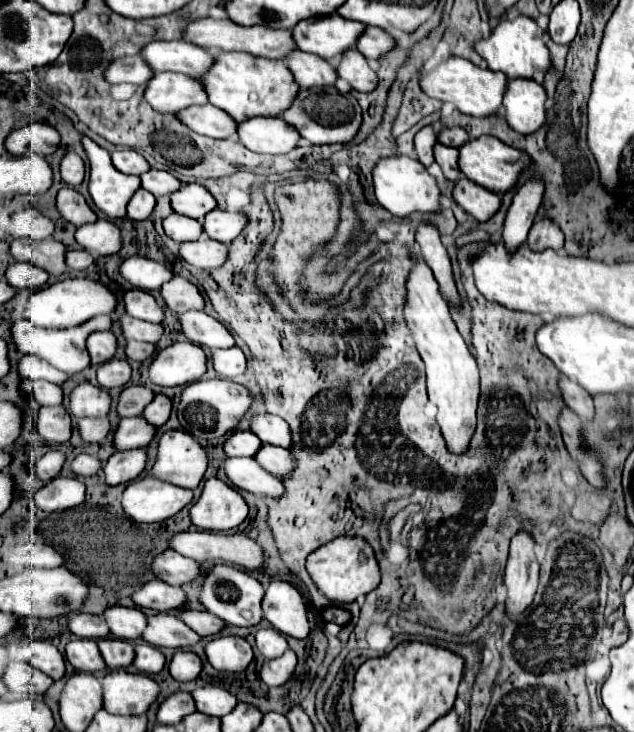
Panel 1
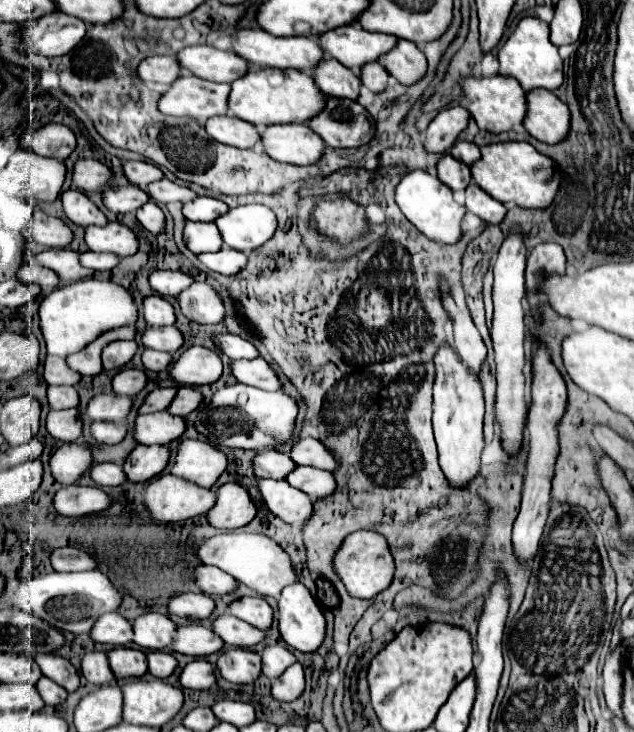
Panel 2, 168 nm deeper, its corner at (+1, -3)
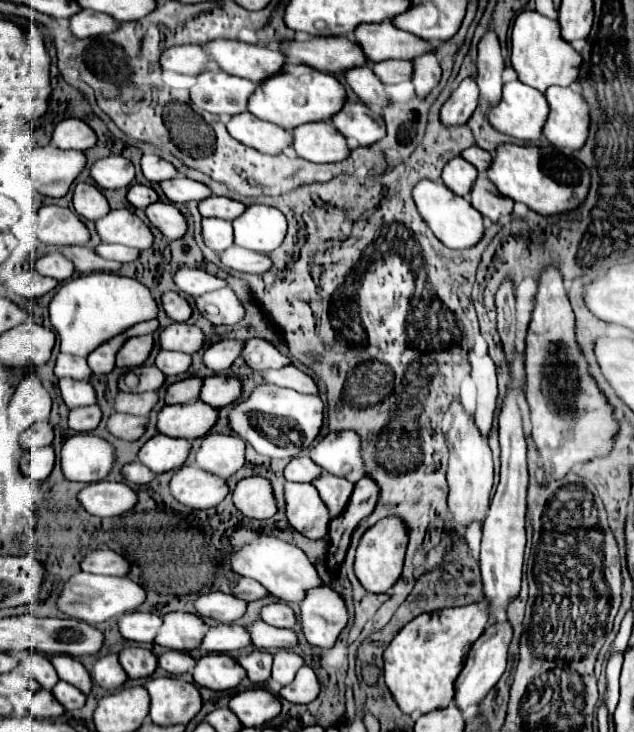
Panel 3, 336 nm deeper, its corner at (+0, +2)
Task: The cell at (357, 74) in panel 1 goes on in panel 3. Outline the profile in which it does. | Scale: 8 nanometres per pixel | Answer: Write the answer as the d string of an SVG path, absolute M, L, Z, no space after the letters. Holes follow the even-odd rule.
M384 60L372 66L374 74L380 78L382 84L398 84L410 80L412 76L412 62L406 60Z

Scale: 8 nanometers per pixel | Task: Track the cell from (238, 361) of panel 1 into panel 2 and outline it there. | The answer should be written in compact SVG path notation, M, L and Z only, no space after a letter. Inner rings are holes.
M255 359L255 361L233 361L233 375L237 377L239 383L253 385L265 391L279 391L281 381L277 371L265 361L265 359Z

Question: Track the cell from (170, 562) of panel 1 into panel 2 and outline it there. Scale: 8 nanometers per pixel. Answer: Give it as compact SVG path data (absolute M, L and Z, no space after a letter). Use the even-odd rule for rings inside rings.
M213 565L197 567L193 579L209 595L229 595L239 587L239 581L235 577Z

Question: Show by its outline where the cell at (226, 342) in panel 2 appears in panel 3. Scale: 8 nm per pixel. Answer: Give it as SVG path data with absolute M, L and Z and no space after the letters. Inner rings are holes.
M250 338L244 342L242 358L252 370L264 370L264 368L282 368L290 364L290 358L282 356L270 342L262 338Z

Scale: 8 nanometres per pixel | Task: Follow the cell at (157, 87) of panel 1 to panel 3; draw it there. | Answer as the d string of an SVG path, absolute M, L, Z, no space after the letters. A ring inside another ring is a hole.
M218 68L202 72L190 90L190 102L218 116L234 116L246 112L246 98L256 84L238 76L230 76Z

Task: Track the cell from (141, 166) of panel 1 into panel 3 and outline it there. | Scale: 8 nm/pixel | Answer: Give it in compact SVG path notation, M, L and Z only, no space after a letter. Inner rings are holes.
M144 154L140 160L140 168L142 168L144 178L150 182L162 182L162 180L174 178L178 174L170 162L158 158L156 154Z

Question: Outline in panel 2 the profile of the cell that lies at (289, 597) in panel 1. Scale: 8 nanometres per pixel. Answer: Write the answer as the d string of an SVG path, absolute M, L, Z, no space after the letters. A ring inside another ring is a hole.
M295 583L283 589L279 597L279 631L285 643L289 643L297 651L313 653L319 649L319 645L325 639L325 627L327 627L325 615L305 585Z

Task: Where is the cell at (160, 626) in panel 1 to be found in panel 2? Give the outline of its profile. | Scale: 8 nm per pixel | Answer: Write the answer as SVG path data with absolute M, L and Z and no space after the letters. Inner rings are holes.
M205 625L179 627L177 635L171 643L173 651L179 651L179 653L191 655L191 657L207 657L211 653L221 651L223 647L225 647L223 639L219 639L219 635L213 633Z

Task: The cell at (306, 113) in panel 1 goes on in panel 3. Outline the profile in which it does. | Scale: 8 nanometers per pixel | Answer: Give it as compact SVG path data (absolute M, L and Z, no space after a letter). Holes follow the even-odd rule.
M346 100L342 110L332 116L332 124L344 138L354 140L358 146L370 146L386 136L382 116L374 116L372 110L354 100Z

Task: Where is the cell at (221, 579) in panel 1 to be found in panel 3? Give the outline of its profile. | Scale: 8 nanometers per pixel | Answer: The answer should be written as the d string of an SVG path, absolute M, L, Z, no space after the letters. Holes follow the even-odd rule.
M276 602L276 604L268 604L260 610L260 618L266 622L266 624L272 624L272 626L278 626L278 628L290 628L296 618L294 618L294 612L288 604L284 602Z

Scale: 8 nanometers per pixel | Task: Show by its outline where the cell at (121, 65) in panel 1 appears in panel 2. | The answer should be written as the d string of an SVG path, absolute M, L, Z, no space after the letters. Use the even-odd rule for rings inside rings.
M155 55L141 61L137 69L143 81L157 81L157 83L173 83L181 75L181 65L175 55Z

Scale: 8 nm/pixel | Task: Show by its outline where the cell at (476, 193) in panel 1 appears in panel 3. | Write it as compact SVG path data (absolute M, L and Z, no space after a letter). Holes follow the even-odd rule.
M480 174L472 186L470 192L472 206L482 214L488 216L492 222L498 222L498 218L506 218L512 212L512 200L502 196L496 186L486 178L486 174Z

